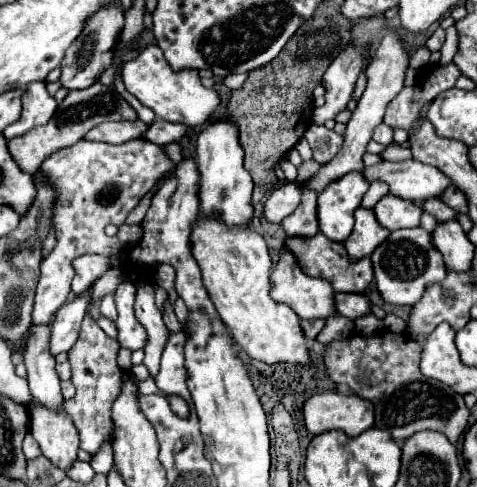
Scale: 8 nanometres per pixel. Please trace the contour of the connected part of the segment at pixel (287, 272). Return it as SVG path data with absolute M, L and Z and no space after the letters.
M282 250L280 262L272 268L272 276L270 278L272 278L272 284L274 284L272 298L276 302L288 304L302 320L316 320L316 318L326 320L328 316L338 314L336 312L336 300L334 300L336 292L334 292L332 284L328 280L324 280L324 278L310 278L310 276L306 276L288 250Z

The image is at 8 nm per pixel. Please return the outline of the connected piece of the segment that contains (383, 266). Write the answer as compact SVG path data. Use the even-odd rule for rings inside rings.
M404 228L394 230L390 236L372 252L374 278L380 296L390 304L412 306L416 304L430 284L442 282L446 278L446 268L442 262L442 254L432 244L432 236L424 228Z

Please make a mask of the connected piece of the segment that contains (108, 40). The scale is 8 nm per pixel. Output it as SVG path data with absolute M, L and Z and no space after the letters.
M120 2L112 4L112 8L102 8L100 12L96 12L96 16L92 16L92 20L84 26L80 40L76 40L72 48L68 48L62 60L62 76L60 76L62 86L68 90L84 90L94 82L98 82L100 74L112 64L114 58L112 48L116 46L122 28L124 28L124 12L120 10Z

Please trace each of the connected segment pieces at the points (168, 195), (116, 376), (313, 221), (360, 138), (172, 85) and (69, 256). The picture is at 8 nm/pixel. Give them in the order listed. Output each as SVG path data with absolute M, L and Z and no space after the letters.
M182 160L180 166L176 166L176 174L170 180L166 180L162 184L162 188L154 194L152 206L148 208L148 214L142 222L144 238L140 240L140 244L136 248L130 250L130 260L140 266L148 266L148 258L150 258L150 264L164 262L164 264L174 266L174 270L176 270L174 288L176 288L178 296L184 300L184 304L188 306L188 310L204 312L206 316L220 320L220 316L202 284L200 266L192 258L192 240L190 238L192 238L192 228L200 218L200 204L196 200L196 188L198 188L196 164L194 164L194 160Z
M84 316L80 336L76 344L68 350L68 362L72 366L72 382L76 386L76 396L64 402L64 410L70 414L78 434L80 434L80 448L96 454L106 440L112 440L114 424L112 424L112 402L120 396L124 384L124 370L116 364L116 354L120 346L116 338L110 338L94 318Z
M302 189L299 206L282 222L288 236L314 236L319 231L317 198L315 191Z
M386 32L386 36L382 38L376 54L374 54L374 60L370 62L368 70L366 70L366 76L368 76L368 84L366 84L366 90L362 94L362 98L358 100L358 106L350 118L350 122L346 124L346 134L344 134L344 146L342 150L326 164L322 166L322 170L312 176L308 180L308 186L314 188L316 192L320 192L328 182L344 176L346 172L352 172L352 170L362 170L364 164L362 164L362 156L366 152L366 144L370 142L372 138L372 130L382 122L382 116L384 116L384 108L386 104L404 88L402 82L404 82L404 72L408 68L408 56L404 52L404 46L400 44L398 36L394 32Z
M156 44L146 46L136 60L126 62L126 66L122 68L122 80L130 94L134 94L144 106L148 106L160 120L166 120L172 124L200 128L214 118L214 112L220 106L218 92L208 90L200 84L198 70L188 68L184 72L174 72L168 60L164 58L164 52Z
M84 138L44 160L40 170L50 176L54 188L60 194L54 204L54 232L58 236L58 244L40 266L42 274L34 298L32 326L50 324L56 310L68 300L70 282L74 276L72 260L84 254L116 256L120 252L122 246L118 238L108 238L104 228L108 224L124 224L126 216L136 208L140 198L150 192L152 186L172 168L174 162L166 156L164 146L152 144L146 138L118 146Z

